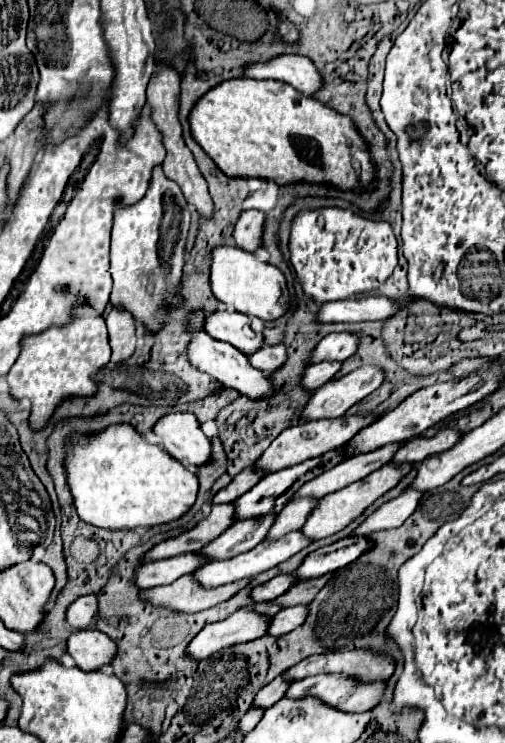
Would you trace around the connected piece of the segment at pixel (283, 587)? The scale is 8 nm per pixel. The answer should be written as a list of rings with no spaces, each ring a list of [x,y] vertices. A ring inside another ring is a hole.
[[[277,575],[271,581],[253,587],[251,589],[251,599],[257,601],[257,603],[259,601],[271,601],[271,599],[283,595],[283,591],[287,591],[295,581],[297,581],[295,575]]]

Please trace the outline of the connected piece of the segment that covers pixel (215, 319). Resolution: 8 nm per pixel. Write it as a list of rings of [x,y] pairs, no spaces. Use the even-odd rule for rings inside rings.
[[[217,309],[207,313],[205,331],[225,343],[231,343],[245,355],[255,353],[263,345],[263,335],[251,329],[251,321],[247,315],[229,309]]]

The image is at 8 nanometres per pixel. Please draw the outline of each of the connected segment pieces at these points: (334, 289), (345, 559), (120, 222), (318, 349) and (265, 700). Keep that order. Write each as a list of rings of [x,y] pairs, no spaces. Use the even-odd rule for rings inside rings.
[[[339,207],[299,211],[291,221],[289,253],[303,293],[317,303],[343,301],[379,289],[397,267],[397,239],[391,225]]]
[[[367,537],[341,539],[333,545],[327,545],[327,547],[321,547],[317,551],[309,553],[301,561],[301,565],[295,569],[295,575],[299,575],[299,579],[313,579],[313,577],[327,575],[339,567],[349,565],[367,549],[369,549]]]
[[[155,165],[145,197],[133,205],[115,201],[113,209],[113,235],[111,235],[111,277],[113,293],[111,303],[115,307],[133,313],[135,321],[147,329],[157,331],[163,323],[165,303],[177,303],[179,281],[183,267],[185,241],[189,231],[189,207],[179,191],[179,185],[163,175],[163,165]]]
[[[329,333],[311,351],[309,363],[319,361],[345,361],[357,349],[357,337],[351,333]]]
[[[277,677],[275,681],[271,681],[269,685],[265,685],[253,699],[251,707],[271,707],[275,701],[281,699],[281,695],[285,693],[285,689],[289,687],[287,681],[283,681],[281,677]]]

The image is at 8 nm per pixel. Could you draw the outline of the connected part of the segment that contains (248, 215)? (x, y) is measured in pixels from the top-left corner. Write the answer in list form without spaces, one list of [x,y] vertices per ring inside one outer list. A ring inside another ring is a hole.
[[[247,209],[243,215],[239,215],[233,231],[233,241],[243,251],[255,251],[261,247],[261,233],[263,233],[263,221],[265,213],[257,209]]]

